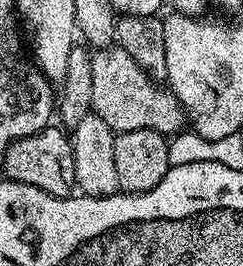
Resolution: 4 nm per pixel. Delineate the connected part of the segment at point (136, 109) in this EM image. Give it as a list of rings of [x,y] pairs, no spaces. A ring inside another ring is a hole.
[[[114,46],[109,50],[95,51],[90,57],[90,65],[92,66],[90,99],[92,112],[102,118],[115,134],[128,130],[156,130],[163,134],[177,134],[187,127],[186,111],[182,108],[181,102],[174,97],[169,87],[159,86],[150,79],[149,74],[140,70],[140,66],[136,66],[136,60],[132,58],[132,54],[128,54],[128,50]]]

